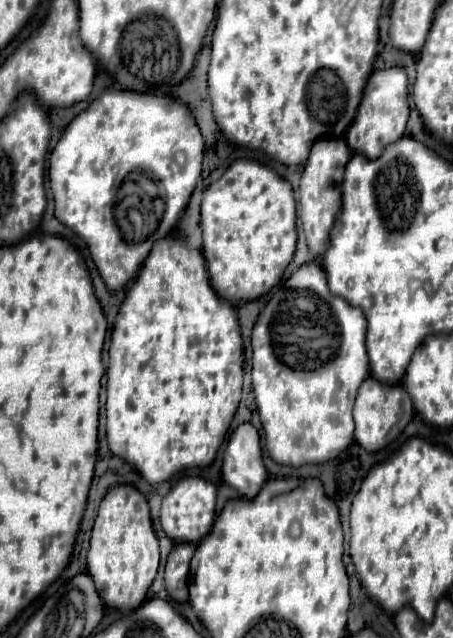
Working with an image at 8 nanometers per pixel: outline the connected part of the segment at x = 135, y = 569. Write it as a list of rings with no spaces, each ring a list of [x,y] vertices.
[[[132,485],[110,487],[100,503],[88,551],[88,575],[96,583],[98,595],[108,607],[122,613],[138,609],[156,577],[158,565],[160,549],[152,529],[146,497]]]

